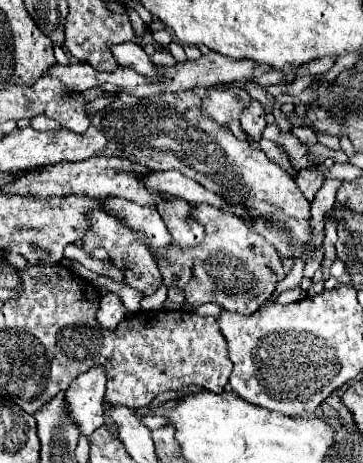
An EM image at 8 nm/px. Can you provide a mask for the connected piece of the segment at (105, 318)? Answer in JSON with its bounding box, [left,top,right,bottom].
[97,293,125,329]

